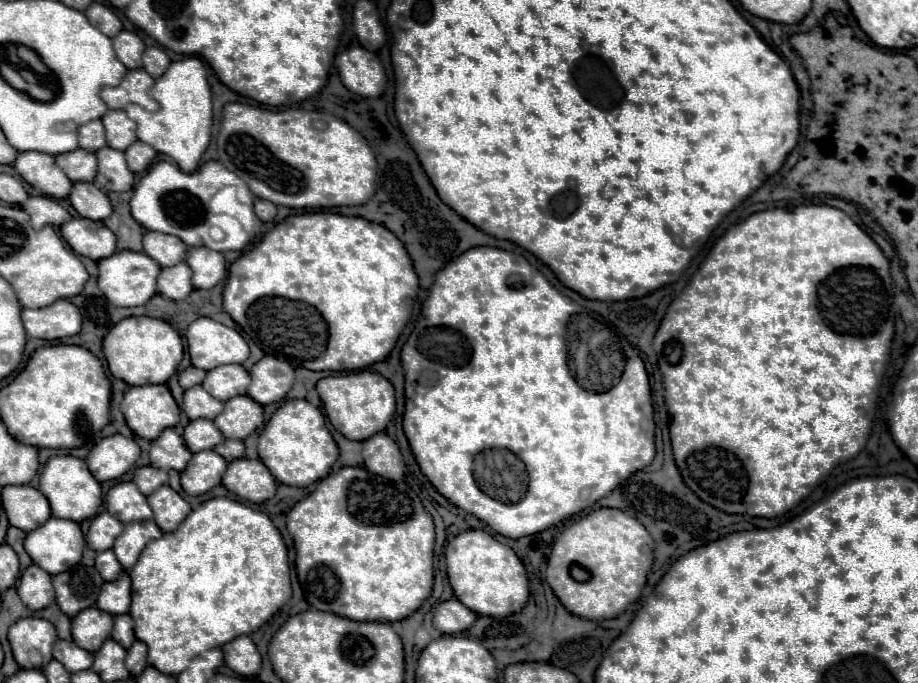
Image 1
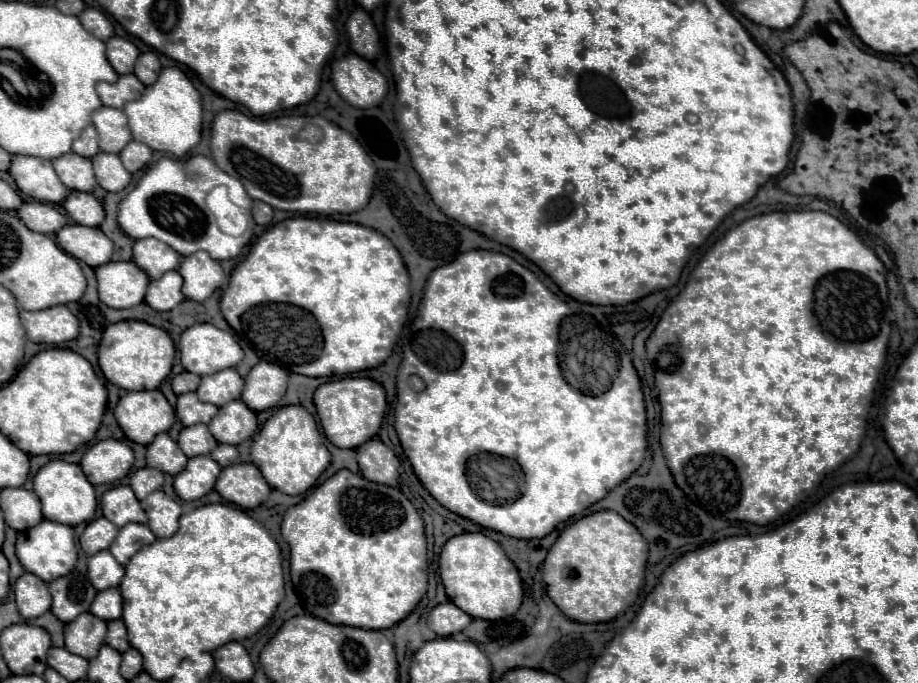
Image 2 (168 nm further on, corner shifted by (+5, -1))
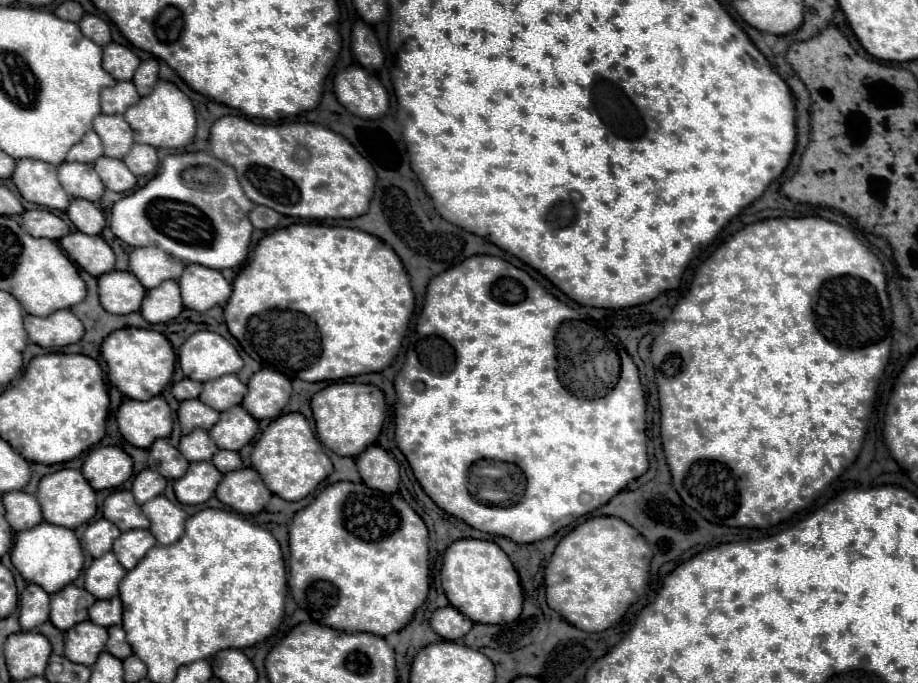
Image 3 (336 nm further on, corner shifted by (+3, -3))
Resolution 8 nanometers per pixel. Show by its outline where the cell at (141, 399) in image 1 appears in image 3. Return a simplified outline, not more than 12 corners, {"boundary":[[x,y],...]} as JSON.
{"boundary":[[164,397],[126,399],[116,415],[122,437],[140,449],[172,433]]}

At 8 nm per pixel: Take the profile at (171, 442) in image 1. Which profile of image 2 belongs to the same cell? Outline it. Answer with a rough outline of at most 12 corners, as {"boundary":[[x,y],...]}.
{"boundary":[[160,433],[146,451],[148,467],[178,475],[188,457]]}

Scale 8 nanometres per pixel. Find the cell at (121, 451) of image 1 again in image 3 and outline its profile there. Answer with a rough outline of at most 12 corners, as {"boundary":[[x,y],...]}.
{"boundary":[[96,447],[82,465],[92,489],[114,489],[132,475],[120,447]]}

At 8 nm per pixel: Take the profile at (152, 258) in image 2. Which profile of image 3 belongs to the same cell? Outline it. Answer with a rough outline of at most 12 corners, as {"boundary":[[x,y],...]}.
{"boundary":[[160,247],[130,253],[130,271],[144,287],[178,279],[184,263]]}

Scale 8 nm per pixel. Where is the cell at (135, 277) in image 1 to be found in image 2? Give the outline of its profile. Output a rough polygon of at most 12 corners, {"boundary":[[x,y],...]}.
{"boundary":[[132,261],[96,267],[98,295],[112,309],[140,305],[150,279]]}

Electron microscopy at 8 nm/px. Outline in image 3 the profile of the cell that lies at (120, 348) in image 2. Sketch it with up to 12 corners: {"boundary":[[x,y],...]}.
{"boundary":[[124,327],[102,343],[108,379],[130,399],[170,383],[176,353],[150,329]]}

